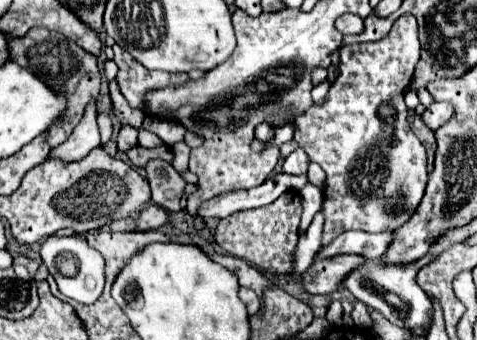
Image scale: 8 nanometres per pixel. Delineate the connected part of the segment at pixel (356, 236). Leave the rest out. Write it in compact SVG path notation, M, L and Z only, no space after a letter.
M351 230L339 234L331 244L321 246L317 258L333 258L337 254L359 254L371 260L379 260L389 242L391 234L369 234L361 230Z

